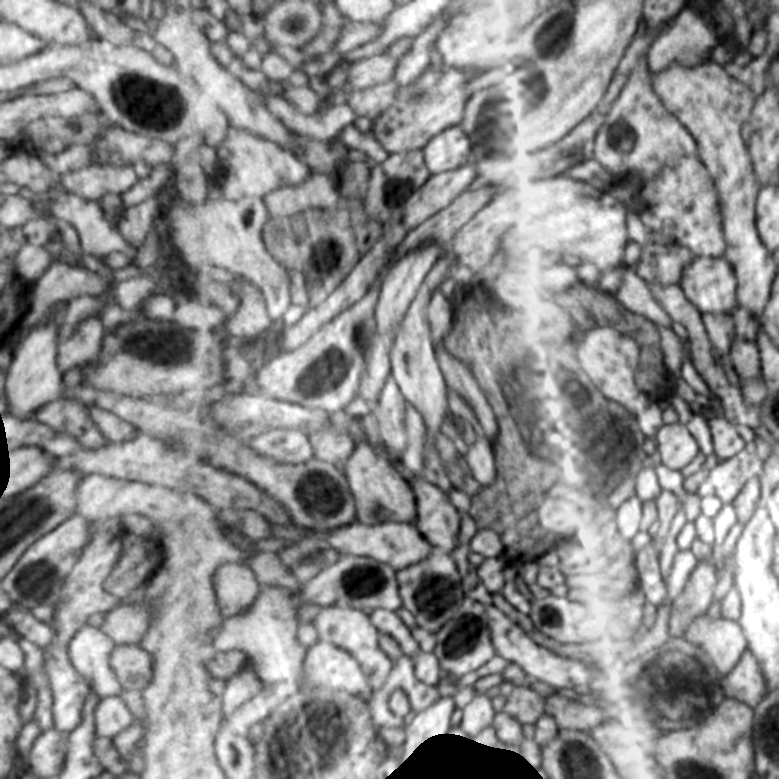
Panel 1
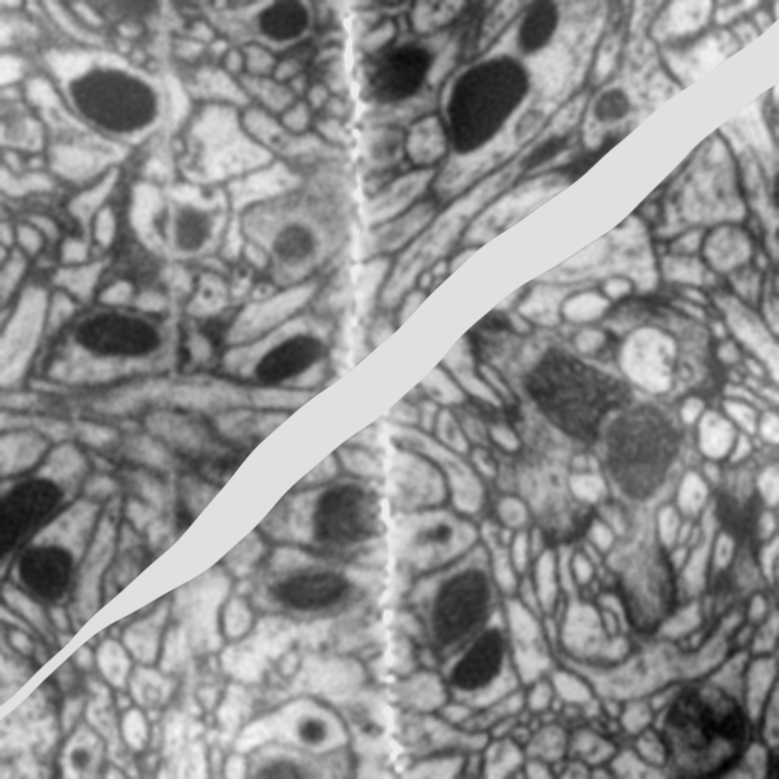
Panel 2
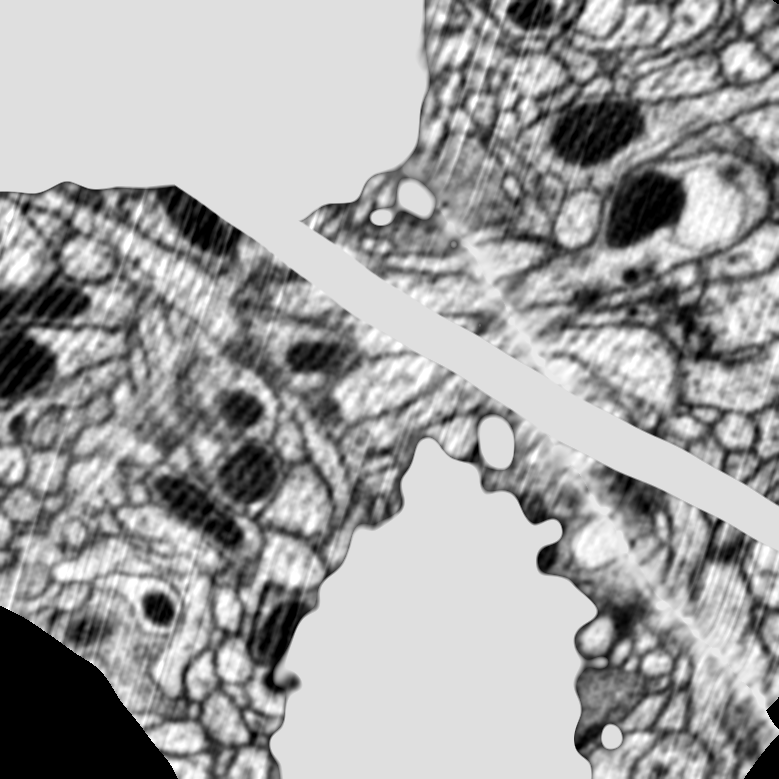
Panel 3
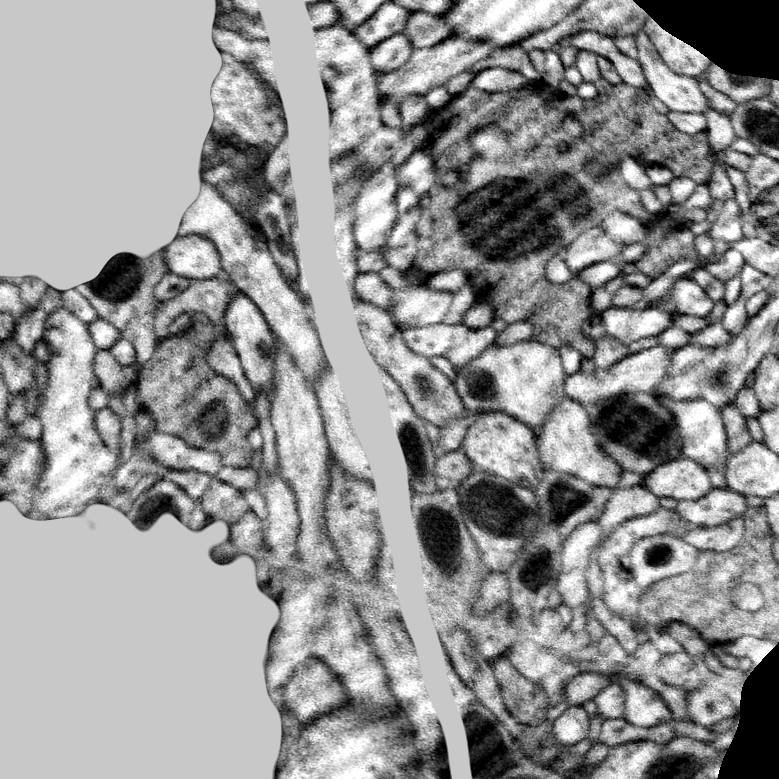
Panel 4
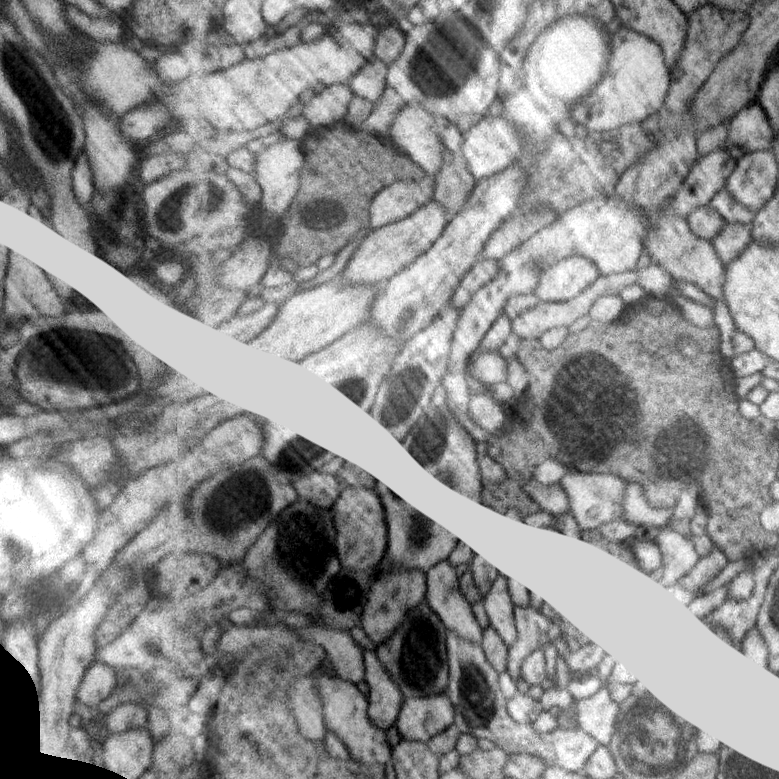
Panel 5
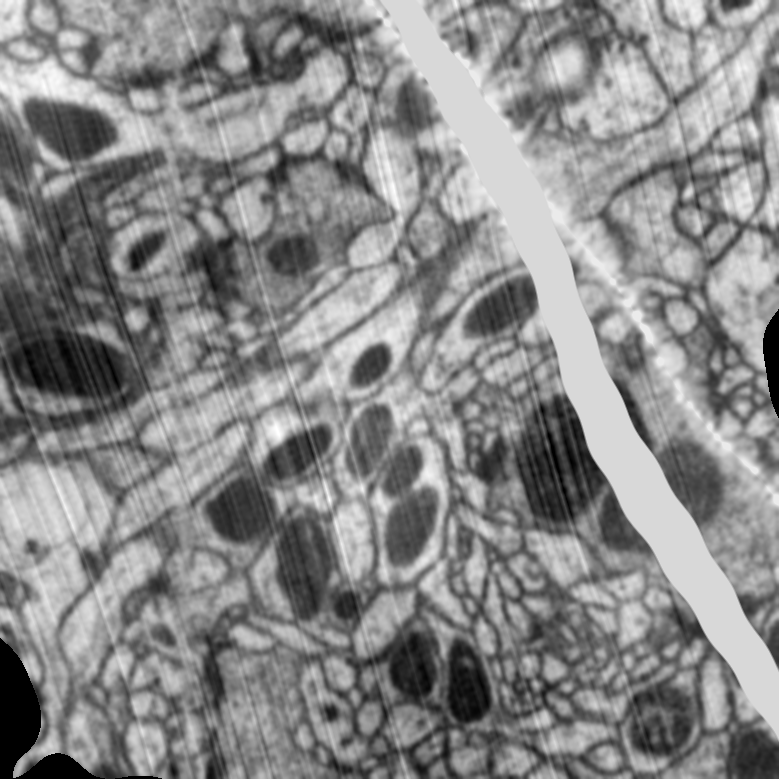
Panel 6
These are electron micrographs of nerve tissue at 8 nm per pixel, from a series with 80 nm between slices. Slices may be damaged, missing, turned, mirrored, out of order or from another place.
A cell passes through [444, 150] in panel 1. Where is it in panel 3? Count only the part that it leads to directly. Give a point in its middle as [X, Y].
[578, 224]

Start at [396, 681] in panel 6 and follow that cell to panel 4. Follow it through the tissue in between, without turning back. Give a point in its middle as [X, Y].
[639, 431]

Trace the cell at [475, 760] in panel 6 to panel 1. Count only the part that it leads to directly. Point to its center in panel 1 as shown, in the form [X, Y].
[525, 706]

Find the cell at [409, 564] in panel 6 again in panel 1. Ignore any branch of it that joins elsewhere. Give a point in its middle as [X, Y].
[486, 542]

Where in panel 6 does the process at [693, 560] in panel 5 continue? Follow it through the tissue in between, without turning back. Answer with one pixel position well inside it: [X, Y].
[636, 623]

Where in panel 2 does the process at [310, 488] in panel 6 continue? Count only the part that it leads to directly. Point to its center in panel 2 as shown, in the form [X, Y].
[371, 464]

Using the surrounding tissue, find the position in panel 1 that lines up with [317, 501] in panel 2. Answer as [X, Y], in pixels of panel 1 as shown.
[295, 488]

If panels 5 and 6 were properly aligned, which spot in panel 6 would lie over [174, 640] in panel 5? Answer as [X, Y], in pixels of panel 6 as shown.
[185, 630]

